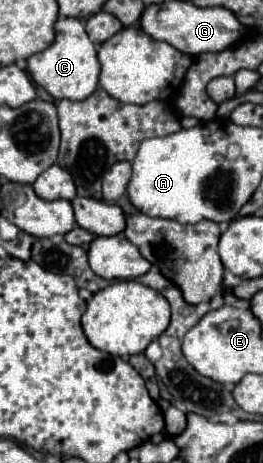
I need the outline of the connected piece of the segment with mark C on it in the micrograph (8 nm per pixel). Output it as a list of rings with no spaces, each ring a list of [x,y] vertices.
[[[59,18],[55,26],[55,42],[43,50],[41,54],[33,54],[27,64],[29,64],[29,74],[31,78],[43,86],[55,100],[83,100],[89,98],[97,90],[97,80],[99,80],[99,60],[97,60],[97,50],[93,42],[89,40],[85,32],[85,24],[79,18]]]

